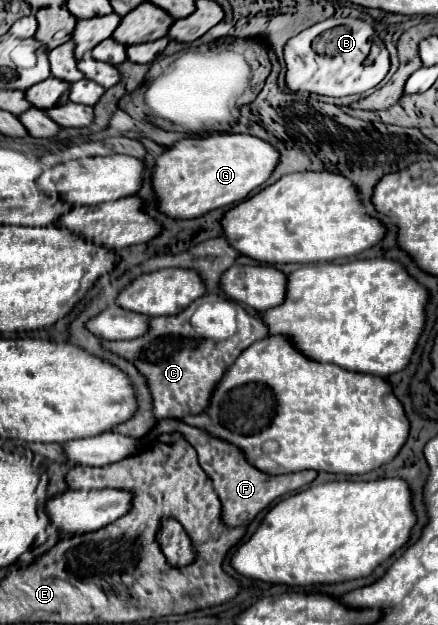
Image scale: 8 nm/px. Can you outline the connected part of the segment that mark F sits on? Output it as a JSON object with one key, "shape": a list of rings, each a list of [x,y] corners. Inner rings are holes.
{"shape":[[[160,420],[152,430],[152,434],[168,434],[168,432],[180,432],[196,450],[202,470],[210,476],[210,480],[214,482],[216,492],[220,496],[220,502],[222,502],[220,516],[224,520],[224,526],[234,526],[234,528],[248,526],[256,518],[256,514],[260,514],[270,502],[274,502],[276,498],[280,498],[288,492],[294,492],[294,490],[310,484],[316,478],[314,470],[304,470],[304,472],[296,472],[296,474],[282,474],[282,476],[268,476],[264,472],[258,472],[256,468],[252,468],[244,460],[244,454],[236,446],[232,446],[224,440],[218,440],[214,436],[208,436],[206,432],[202,432],[198,428],[184,424],[182,420]]]}

